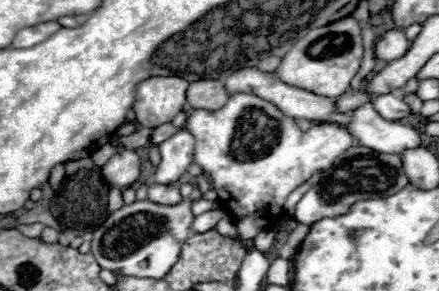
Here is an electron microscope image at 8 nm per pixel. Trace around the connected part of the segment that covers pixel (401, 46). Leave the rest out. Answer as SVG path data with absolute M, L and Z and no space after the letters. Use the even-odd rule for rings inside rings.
M390 29L376 41L374 55L376 55L376 59L390 63L394 59L404 57L408 49L410 49L410 41L406 39L404 31L402 29Z

